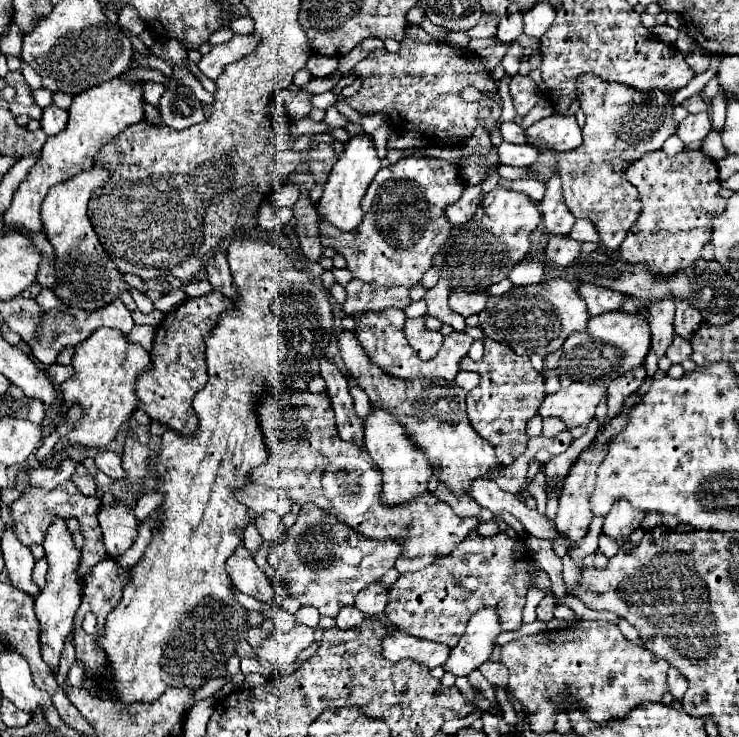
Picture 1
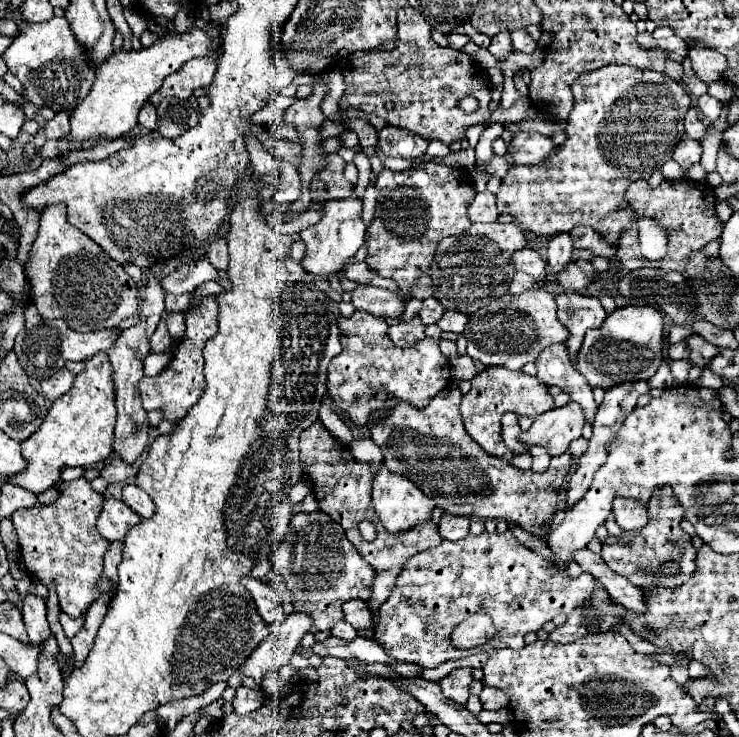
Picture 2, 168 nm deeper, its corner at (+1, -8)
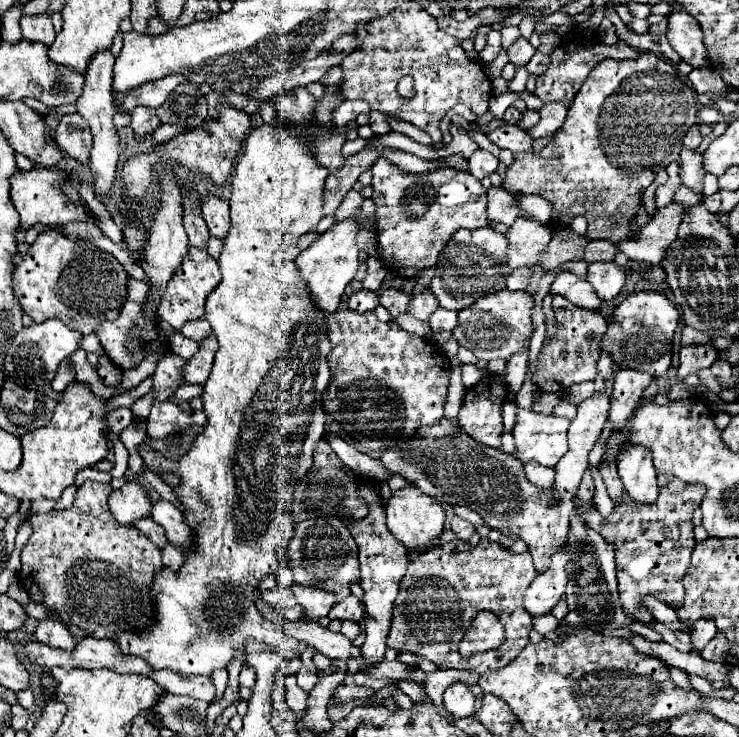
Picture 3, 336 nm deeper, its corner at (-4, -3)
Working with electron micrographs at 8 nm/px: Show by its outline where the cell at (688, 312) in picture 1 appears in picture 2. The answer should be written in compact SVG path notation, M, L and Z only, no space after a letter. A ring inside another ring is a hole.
M699 334L685 338L685 346L691 350L691 362L699 364L699 366L707 366L707 358L711 358L711 356L715 356L715 352L719 352L717 346L709 344Z

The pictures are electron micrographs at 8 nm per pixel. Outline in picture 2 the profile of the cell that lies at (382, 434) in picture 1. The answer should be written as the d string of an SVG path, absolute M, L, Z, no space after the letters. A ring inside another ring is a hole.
M385 462L379 464L379 470L373 478L373 508L375 508L375 512L387 532L391 532L391 534L405 532L407 528L413 528L415 524L429 520L433 506L435 506L435 500L431 496L423 494L419 486L415 486L405 476L391 472L385 466Z

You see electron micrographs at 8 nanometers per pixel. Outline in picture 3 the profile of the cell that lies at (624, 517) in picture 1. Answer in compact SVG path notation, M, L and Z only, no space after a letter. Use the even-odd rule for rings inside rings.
M626 445L616 455L618 475L632 499L638 503L652 503L658 495L656 469L652 463L652 453L642 445Z

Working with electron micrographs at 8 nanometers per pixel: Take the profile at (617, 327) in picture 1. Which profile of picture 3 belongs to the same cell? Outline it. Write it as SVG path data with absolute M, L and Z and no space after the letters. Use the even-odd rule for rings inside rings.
M658 291L632 293L614 309L614 323L608 325L602 351L610 353L612 359L626 369L648 371L654 377L660 377L672 365L672 337L678 321L680 313L666 295Z

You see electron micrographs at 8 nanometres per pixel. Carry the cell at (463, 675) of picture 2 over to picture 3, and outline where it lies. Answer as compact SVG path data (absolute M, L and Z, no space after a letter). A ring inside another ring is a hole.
M454 683L444 691L444 707L454 719L474 715L474 695L464 683Z

